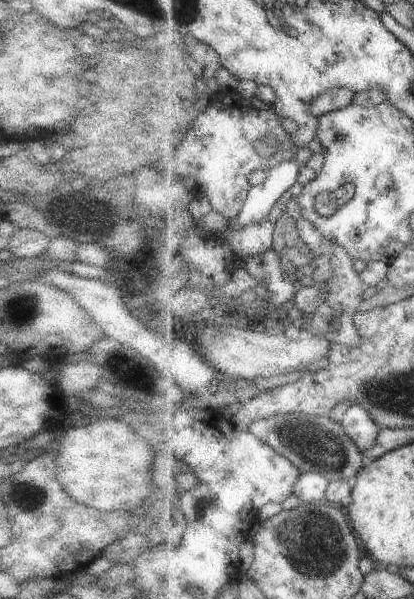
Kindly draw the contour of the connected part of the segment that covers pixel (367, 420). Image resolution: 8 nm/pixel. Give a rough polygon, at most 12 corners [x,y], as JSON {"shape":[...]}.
{"shape":[[355,404],[342,425],[362,451],[373,447],[382,432],[372,415]]}

